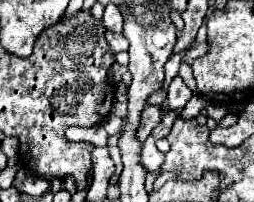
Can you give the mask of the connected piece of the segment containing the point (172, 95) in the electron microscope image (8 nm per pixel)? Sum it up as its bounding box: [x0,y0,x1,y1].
[161,77,193,115]

